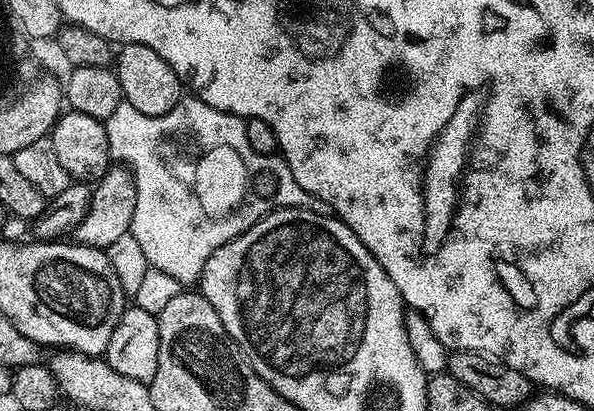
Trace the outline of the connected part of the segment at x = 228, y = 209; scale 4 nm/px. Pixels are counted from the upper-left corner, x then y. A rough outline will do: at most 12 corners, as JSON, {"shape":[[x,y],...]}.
{"shape":[[201,99],[105,121],[131,173],[124,293],[149,265],[194,285],[276,208],[332,213],[244,121]]}

